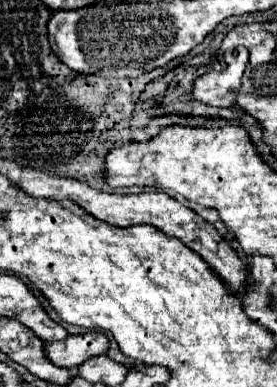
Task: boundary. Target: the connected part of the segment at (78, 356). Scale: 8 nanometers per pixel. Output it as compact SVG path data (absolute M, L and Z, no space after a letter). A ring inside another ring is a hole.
M102 332L68 336L62 342L46 344L46 354L60 368L76 368L94 356L108 354L108 338Z

